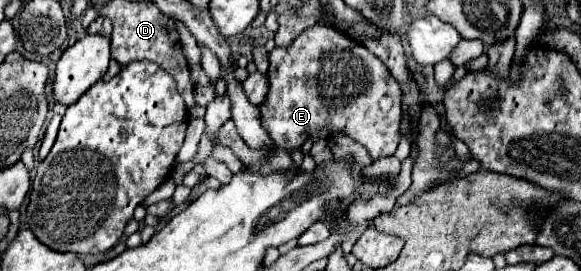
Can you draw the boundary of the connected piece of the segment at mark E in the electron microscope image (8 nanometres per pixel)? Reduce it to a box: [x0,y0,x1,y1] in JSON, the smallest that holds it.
[259,21,401,159]

